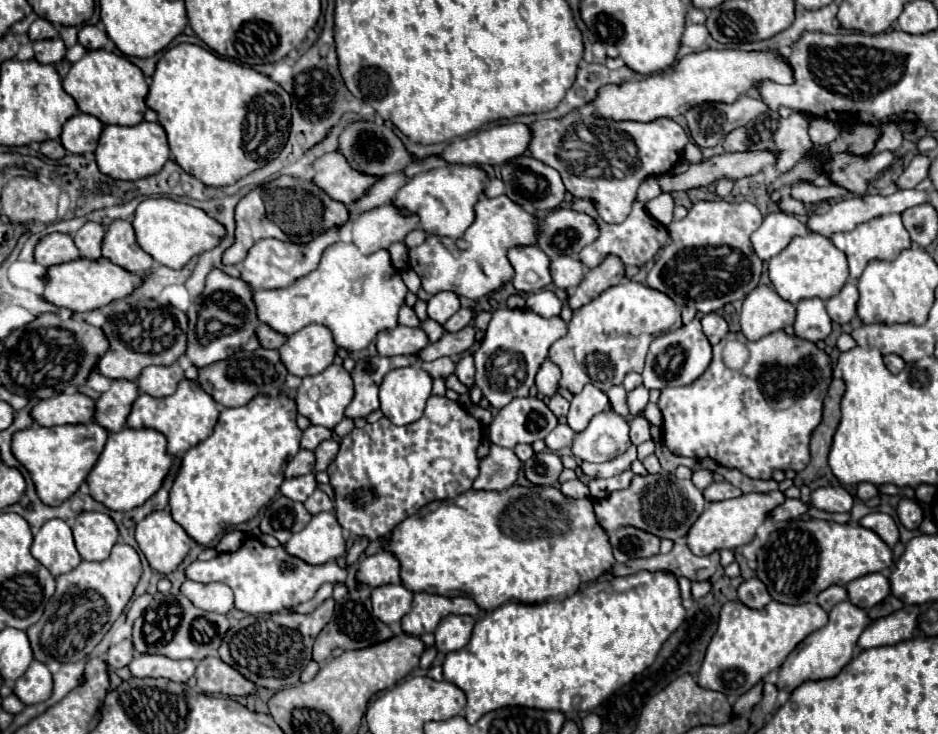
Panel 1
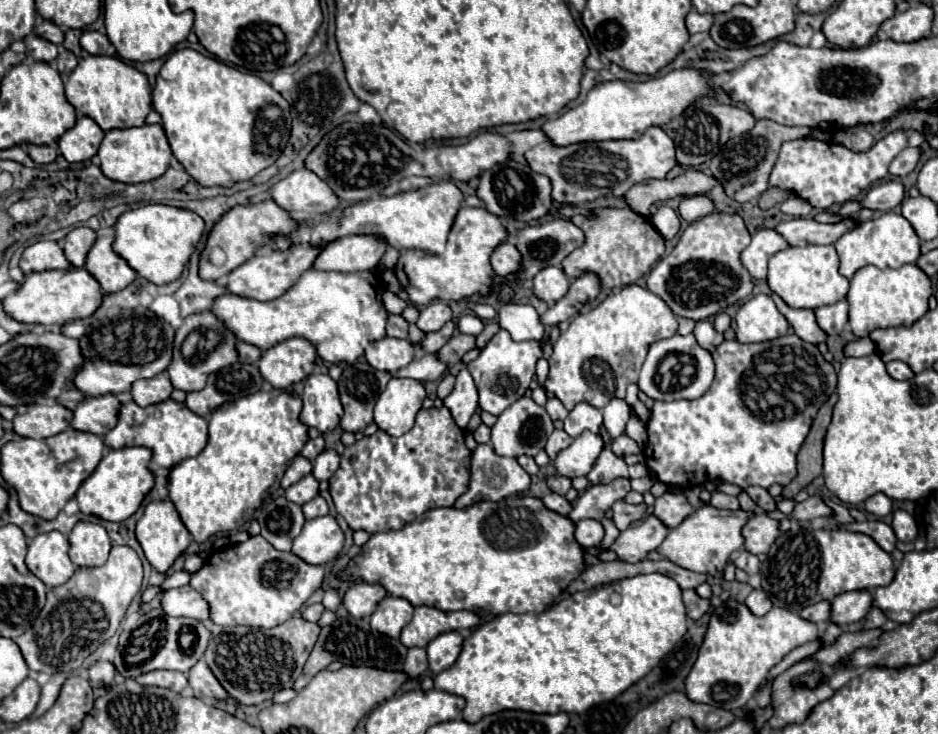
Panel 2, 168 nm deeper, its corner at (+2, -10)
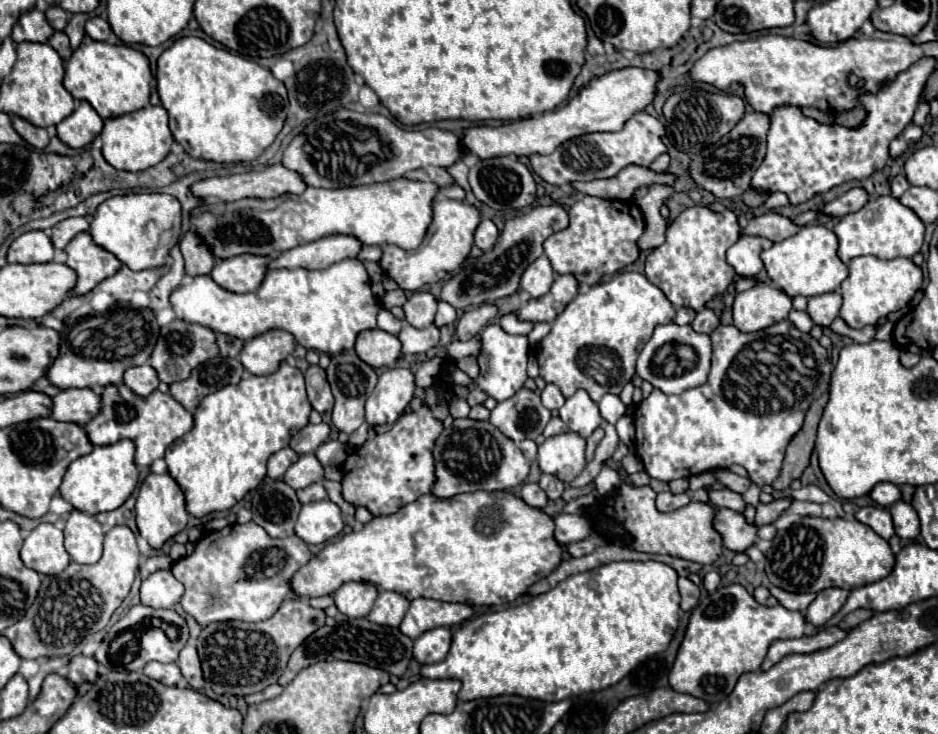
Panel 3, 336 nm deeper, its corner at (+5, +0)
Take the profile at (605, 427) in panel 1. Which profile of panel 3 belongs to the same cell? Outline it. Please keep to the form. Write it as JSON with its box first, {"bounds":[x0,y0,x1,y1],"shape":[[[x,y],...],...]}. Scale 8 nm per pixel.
{"bounds":[538,433,586,483],"shape":[[[562,433],[548,437],[538,445],[538,467],[546,475],[554,475],[564,483],[572,483],[584,469],[586,441],[578,433]]]}

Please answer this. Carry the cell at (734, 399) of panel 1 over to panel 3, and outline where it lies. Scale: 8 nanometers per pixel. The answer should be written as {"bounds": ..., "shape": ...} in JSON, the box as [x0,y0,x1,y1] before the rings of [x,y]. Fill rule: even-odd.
{"bounds":[632,319,832,485],"shape":[[[788,319],[756,333],[742,333],[734,325],[718,325],[710,337],[714,349],[712,369],[704,385],[680,395],[666,395],[660,389],[652,389],[652,393],[636,405],[632,417],[636,427],[636,453],[642,459],[646,473],[660,481],[692,477],[738,463],[748,471],[756,485],[770,485],[780,475],[790,439],[802,429],[806,409],[828,389],[832,365],[826,349],[812,335],[798,331]],[[786,367],[798,371],[800,379],[796,383],[788,379]]]}

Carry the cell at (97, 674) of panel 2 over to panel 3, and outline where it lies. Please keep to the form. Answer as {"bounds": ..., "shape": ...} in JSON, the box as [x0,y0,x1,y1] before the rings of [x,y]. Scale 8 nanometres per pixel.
{"bounds":[66,655,98,685],"shape":[[[76,655],[70,659],[68,663],[68,673],[66,679],[72,685],[80,685],[80,683],[94,683],[98,677],[98,661],[94,657],[84,657],[84,655]]]}

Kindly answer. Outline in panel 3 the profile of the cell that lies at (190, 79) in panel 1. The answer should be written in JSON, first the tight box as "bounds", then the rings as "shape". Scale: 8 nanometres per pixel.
{"bounds":[158,37,288,161],"shape":[[[180,37],[158,59],[158,95],[170,115],[174,139],[190,157],[206,161],[254,161],[280,133],[288,113],[288,93],[270,69],[248,61],[228,49],[218,49],[200,37]]]}

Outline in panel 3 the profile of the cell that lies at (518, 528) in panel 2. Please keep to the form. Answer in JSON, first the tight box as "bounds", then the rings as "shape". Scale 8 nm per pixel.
{"bounds":[290,491,562,605],"shape":[[[476,491],[476,493],[460,493],[450,499],[440,499],[440,497],[434,497],[428,493],[424,497],[418,497],[414,503],[400,507],[392,515],[374,517],[360,531],[350,531],[350,533],[342,535],[338,541],[326,543],[326,547],[316,557],[312,557],[312,561],[308,561],[308,565],[302,565],[294,573],[290,587],[292,587],[294,597],[312,599],[312,597],[322,597],[322,595],[332,595],[336,589],[340,589],[348,581],[364,581],[364,583],[376,585],[380,591],[396,591],[396,593],[404,595],[408,601],[414,601],[416,597],[428,597],[428,599],[458,601],[458,603],[468,603],[468,605],[508,605],[508,603],[514,603],[514,599],[522,597],[532,583],[548,577],[548,573],[552,573],[560,565],[560,559],[562,559],[562,547],[554,539],[554,521],[544,511],[524,505],[524,501],[520,501],[520,497],[506,493],[506,491],[492,491],[492,493]]]}

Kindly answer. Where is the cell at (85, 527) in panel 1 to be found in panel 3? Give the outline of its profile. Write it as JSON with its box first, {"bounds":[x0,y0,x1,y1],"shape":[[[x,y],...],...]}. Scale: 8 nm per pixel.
{"bounds":[64,509,104,563],"shape":[[[78,509],[70,511],[64,527],[66,551],[76,563],[96,563],[102,557],[104,527],[92,517]]]}

